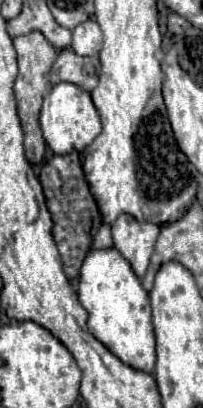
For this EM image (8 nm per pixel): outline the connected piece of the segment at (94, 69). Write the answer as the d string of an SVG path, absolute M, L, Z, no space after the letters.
M62 50L50 70L50 82L72 82L92 92L98 84L98 62L96 58L82 58L74 50Z

